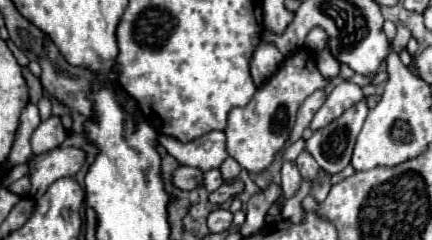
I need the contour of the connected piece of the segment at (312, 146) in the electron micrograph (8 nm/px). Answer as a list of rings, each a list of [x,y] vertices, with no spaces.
[[[361,100],[353,108],[345,110],[343,116],[333,120],[329,126],[313,132],[311,140],[307,140],[305,150],[315,158],[321,170],[339,174],[351,162],[353,146],[367,114],[367,104]]]

